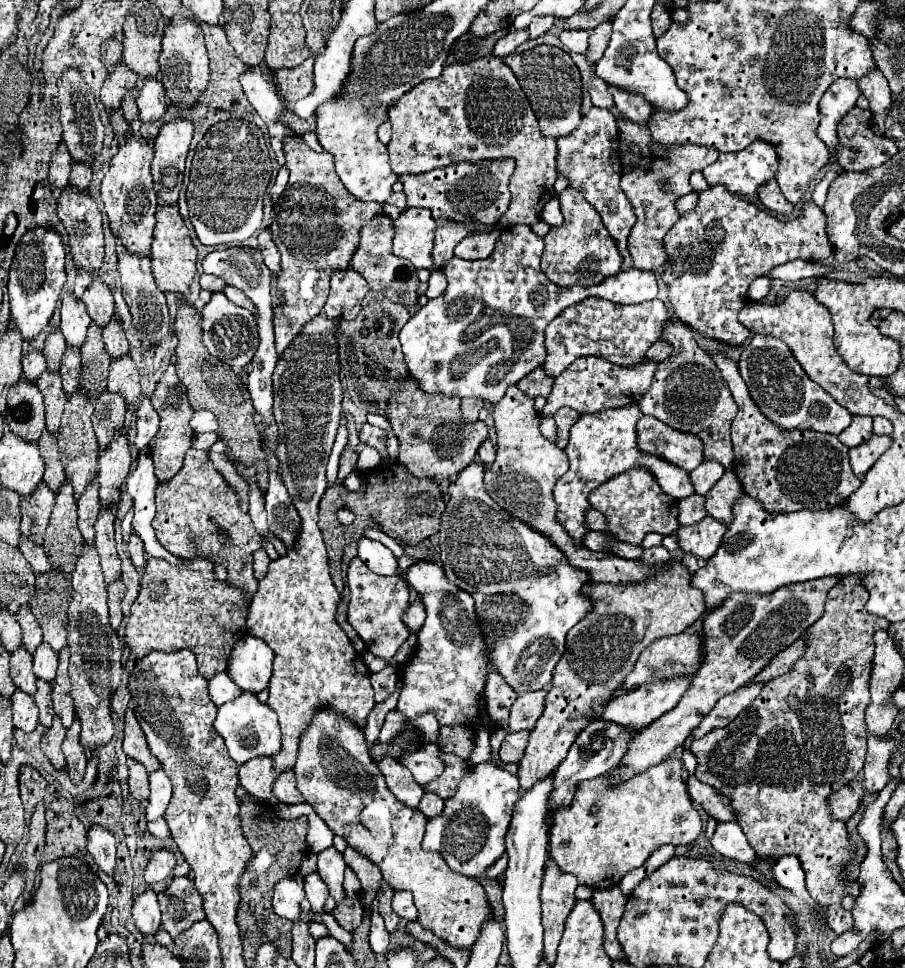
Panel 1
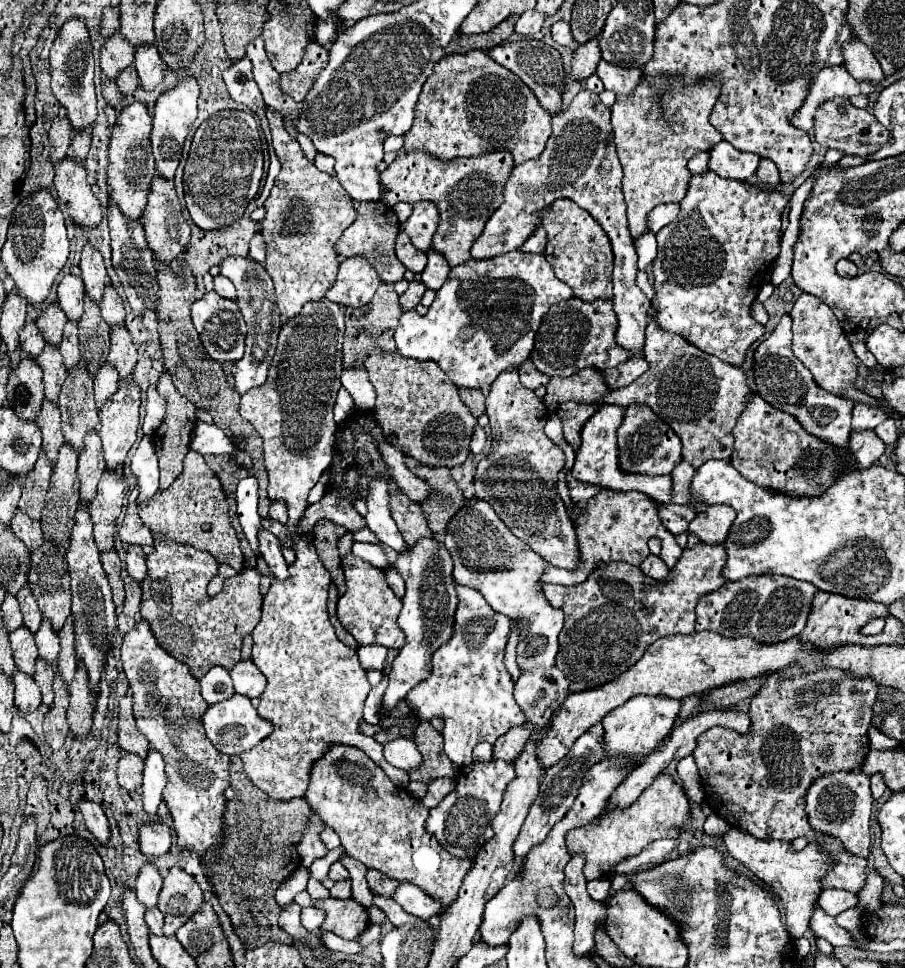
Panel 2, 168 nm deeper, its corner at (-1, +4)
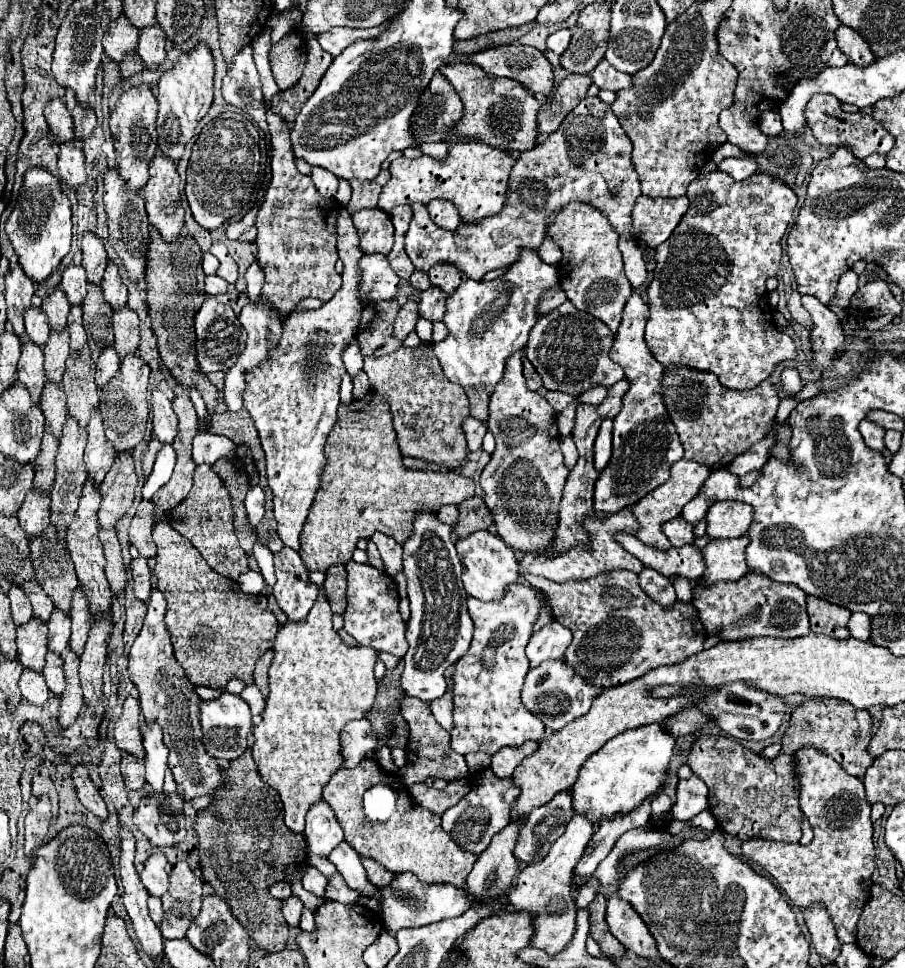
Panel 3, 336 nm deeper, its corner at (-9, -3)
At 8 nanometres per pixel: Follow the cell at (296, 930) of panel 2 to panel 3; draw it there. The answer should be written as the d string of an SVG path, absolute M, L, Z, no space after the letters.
M289 897L283 901L283 915L285 915L285 921L289 923L289 927L297 927L299 925L299 919L301 919L301 911L303 911L303 903L297 899L297 897Z

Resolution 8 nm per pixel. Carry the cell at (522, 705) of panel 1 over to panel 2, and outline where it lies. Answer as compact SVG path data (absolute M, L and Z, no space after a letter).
M555 666L523 672L515 682L515 702L531 724L547 726L567 696L569 680Z

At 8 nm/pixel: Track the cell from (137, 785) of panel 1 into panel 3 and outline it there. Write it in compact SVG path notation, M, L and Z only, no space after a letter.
M123 753L123 759L121 759L121 773L123 773L123 779L125 779L125 785L133 791L141 789L143 783L145 783L145 761L143 759L137 759L129 753Z

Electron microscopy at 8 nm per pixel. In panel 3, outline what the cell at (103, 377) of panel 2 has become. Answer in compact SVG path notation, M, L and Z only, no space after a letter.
M107 347L99 359L97 359L97 373L95 373L95 383L99 389L107 387L109 381L117 375L117 369L119 369L119 357L117 353L113 351L113 347Z

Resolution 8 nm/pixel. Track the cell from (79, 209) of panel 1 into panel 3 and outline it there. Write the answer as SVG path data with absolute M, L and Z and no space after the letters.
M63 143L59 147L59 175L65 179L67 187L77 193L87 181L85 175L85 155L75 143Z

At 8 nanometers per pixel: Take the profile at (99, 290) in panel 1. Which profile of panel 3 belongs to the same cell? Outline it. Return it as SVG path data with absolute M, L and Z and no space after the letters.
M83 233L81 251L83 251L83 267L87 271L89 283L101 285L107 267L107 253L101 239L95 233Z

